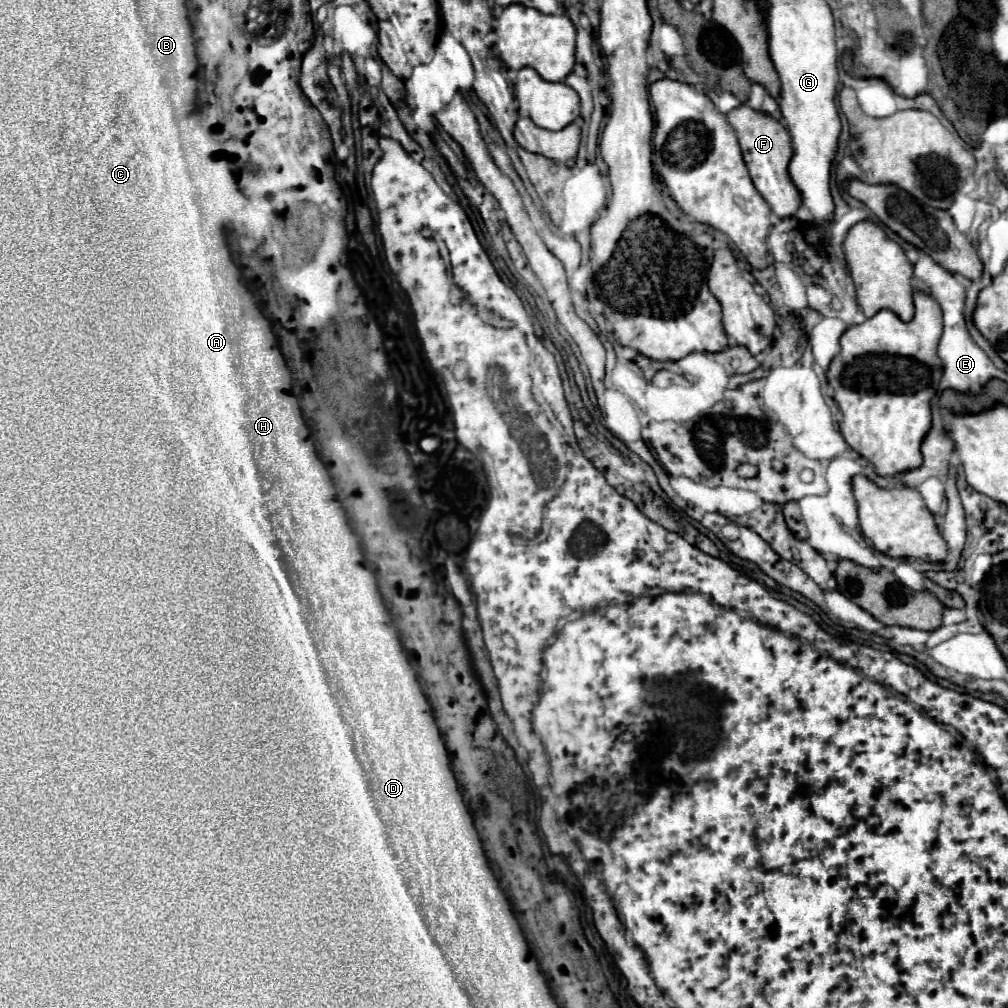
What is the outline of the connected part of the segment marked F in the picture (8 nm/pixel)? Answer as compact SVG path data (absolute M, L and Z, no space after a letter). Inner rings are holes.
M740 105L734 111L730 111L728 123L734 127L734 131L738 135L738 143L742 147L744 161L748 165L750 177L752 177L758 193L766 199L770 209L780 219L792 217L798 211L798 207L802 205L802 197L800 197L800 191L796 189L796 185L792 183L790 173L788 173L788 163L790 163L792 153L794 153L788 131L774 117L760 113L760 111L754 111L748 105Z

